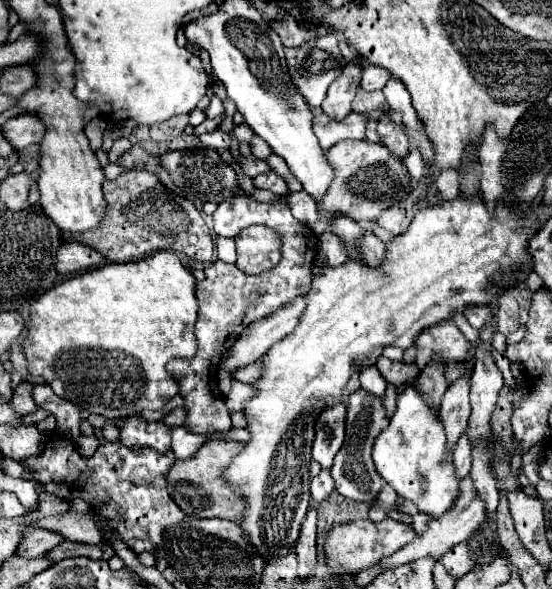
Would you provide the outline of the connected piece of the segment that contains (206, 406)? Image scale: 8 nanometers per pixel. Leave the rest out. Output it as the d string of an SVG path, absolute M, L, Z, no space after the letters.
M244 195L228 197L212 215L212 225L218 237L238 237L238 233L250 225L266 225L274 229L282 241L282 259L276 267L260 275L246 275L236 265L216 259L206 265L206 279L196 283L198 319L194 335L198 341L198 351L192 359L172 359L166 365L168 373L178 381L180 397L184 399L188 431L228 431L232 427L224 397L216 385L216 365L250 323L278 311L282 305L286 305L286 301L308 293L312 281L312 263L318 253L318 237L314 237L314 231L308 225L292 217L286 195L274 203L258 203Z

